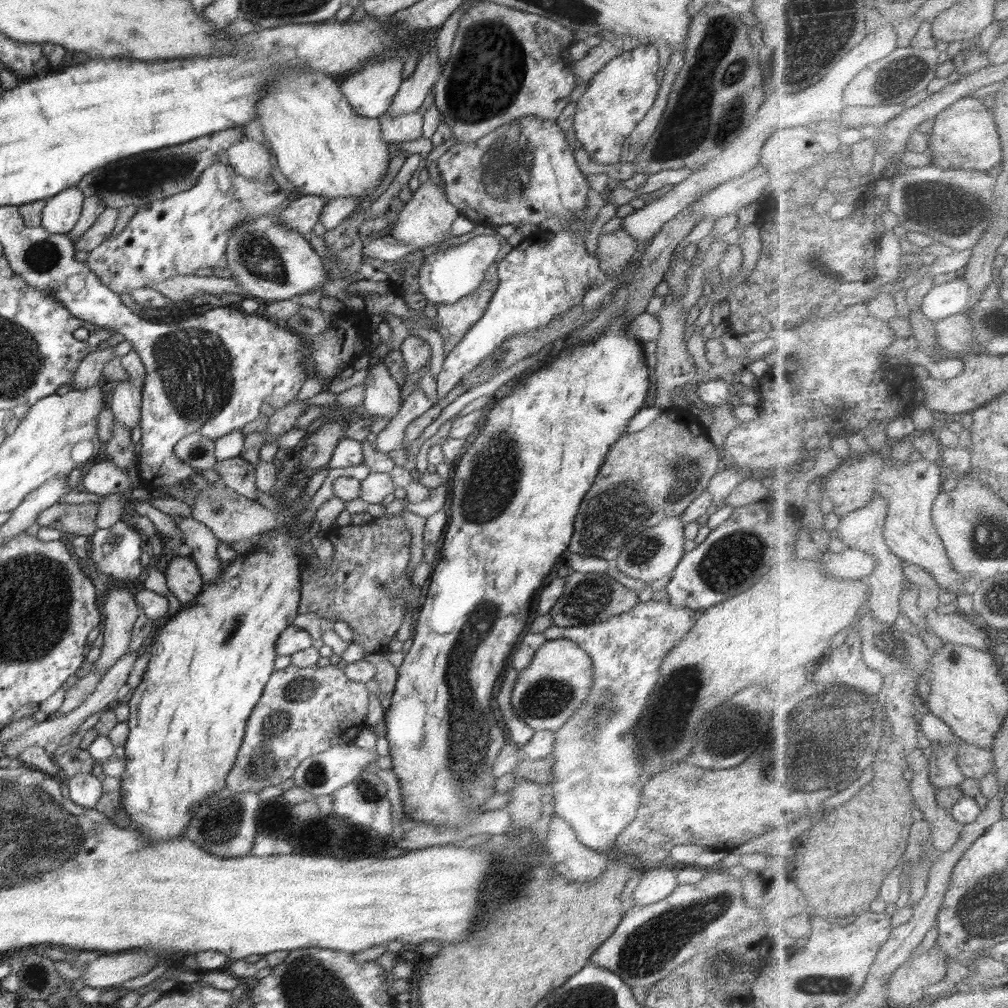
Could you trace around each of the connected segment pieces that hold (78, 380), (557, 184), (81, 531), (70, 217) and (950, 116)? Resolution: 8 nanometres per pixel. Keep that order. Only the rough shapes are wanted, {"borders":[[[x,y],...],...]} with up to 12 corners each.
{"borders":[[[112,347],[81,360],[69,387],[84,390],[105,382]],[[516,118],[438,158],[448,202],[519,228],[586,209],[556,120]],[[56,502],[37,523],[70,537],[90,536],[99,504]],[[75,187],[46,200],[41,226],[70,233],[81,216],[83,192]],[[966,97],[926,141],[944,169],[998,172],[997,116]]]}

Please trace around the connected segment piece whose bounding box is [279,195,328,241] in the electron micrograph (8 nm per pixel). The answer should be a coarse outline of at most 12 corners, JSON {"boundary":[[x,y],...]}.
{"boundary":[[313,195],[293,199],[280,223],[309,241],[328,201]]}

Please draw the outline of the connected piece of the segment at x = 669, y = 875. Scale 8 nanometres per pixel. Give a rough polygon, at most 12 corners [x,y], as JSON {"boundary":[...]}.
{"boundary":[[642,869],[631,901],[644,906],[679,885],[677,871]]}

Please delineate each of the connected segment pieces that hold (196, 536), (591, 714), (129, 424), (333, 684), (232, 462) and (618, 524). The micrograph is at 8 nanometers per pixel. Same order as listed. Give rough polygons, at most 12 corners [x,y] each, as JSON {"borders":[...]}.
{"borders":[[[191,516],[173,521],[203,584],[225,569],[216,535]],[[669,599],[552,625],[594,683],[555,731],[546,793],[615,854],[644,788],[632,728],[699,612]],[[132,379],[113,387],[115,422],[132,431],[140,422],[142,387]],[[275,670],[226,784],[260,793],[354,741],[364,683]],[[242,457],[214,470],[236,494],[256,500],[255,466]],[[664,410],[608,451],[570,552],[612,562],[721,469],[698,417]]]}

